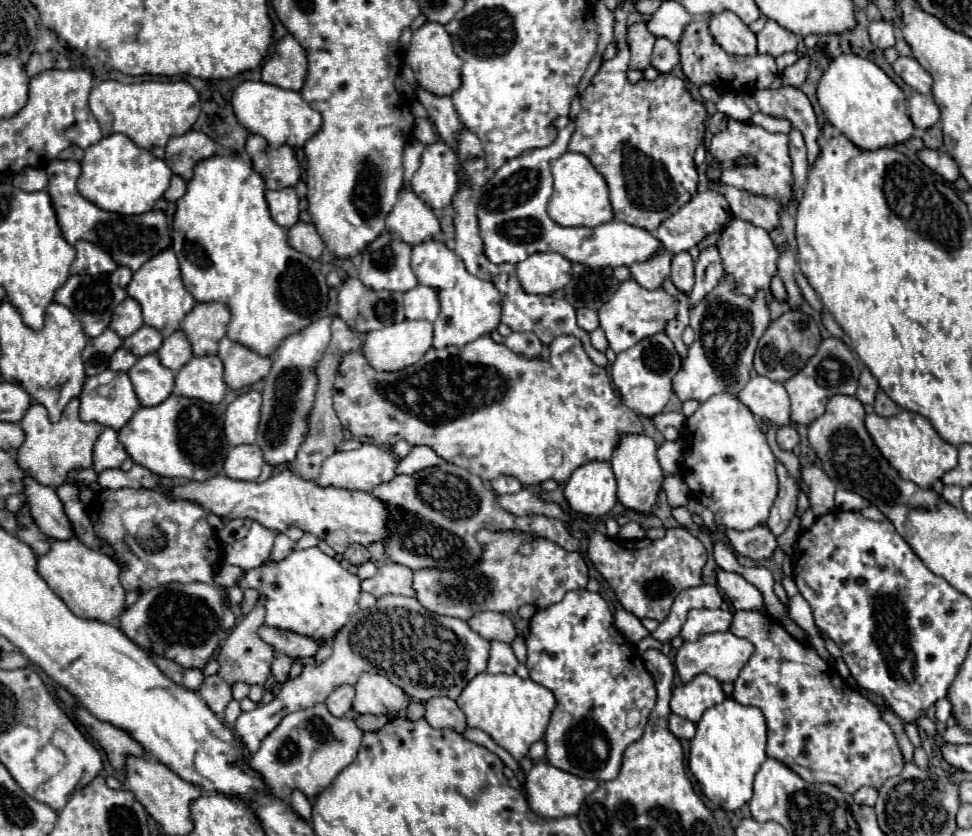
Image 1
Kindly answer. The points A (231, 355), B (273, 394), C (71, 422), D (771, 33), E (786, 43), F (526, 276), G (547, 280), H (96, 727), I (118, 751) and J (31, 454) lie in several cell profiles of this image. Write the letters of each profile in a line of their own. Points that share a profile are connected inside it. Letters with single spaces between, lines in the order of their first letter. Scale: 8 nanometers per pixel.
A
B
C J
D E
F G
H I

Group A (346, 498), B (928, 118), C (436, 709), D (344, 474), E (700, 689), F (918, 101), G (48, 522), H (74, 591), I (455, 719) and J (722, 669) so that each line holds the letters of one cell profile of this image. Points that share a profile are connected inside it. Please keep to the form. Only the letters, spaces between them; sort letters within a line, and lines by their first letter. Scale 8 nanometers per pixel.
A
B F
C I
D
E
G
H
J

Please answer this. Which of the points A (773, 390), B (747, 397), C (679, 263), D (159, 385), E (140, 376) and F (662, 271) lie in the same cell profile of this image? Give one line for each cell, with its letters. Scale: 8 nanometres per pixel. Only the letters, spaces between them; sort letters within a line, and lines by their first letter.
A B
C
D E
F

